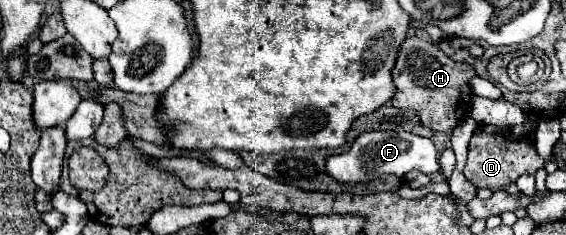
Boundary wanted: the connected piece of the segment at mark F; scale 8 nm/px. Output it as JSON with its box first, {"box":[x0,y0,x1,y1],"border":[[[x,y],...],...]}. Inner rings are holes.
{"box":[326,130,440,184],"border":[[[406,130],[364,132],[354,140],[354,144],[348,152],[338,154],[338,156],[330,156],[326,160],[326,172],[332,178],[336,178],[338,182],[348,182],[348,184],[366,182],[366,180],[372,180],[372,178],[380,178],[384,174],[404,176],[412,170],[434,176],[440,170],[440,166],[438,166],[438,154],[436,154],[436,148],[434,148],[432,140],[410,134]]]}

